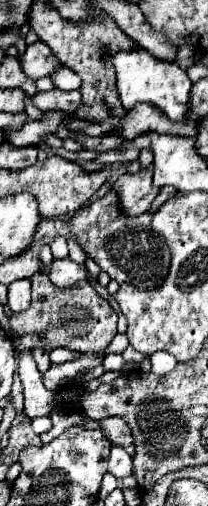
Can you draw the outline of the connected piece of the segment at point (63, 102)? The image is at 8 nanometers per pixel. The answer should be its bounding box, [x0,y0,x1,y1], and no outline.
[33,88,81,112]

